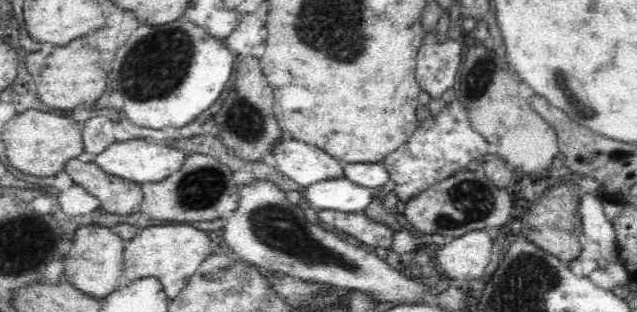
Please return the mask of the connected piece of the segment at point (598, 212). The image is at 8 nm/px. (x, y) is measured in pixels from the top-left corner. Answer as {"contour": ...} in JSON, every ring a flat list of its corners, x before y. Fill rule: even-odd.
{"contour":[[580,192,578,211,581,214,582,233,599,244,606,260,613,260,615,258,616,232,612,228,612,224,607,221,599,199,595,195]]}

